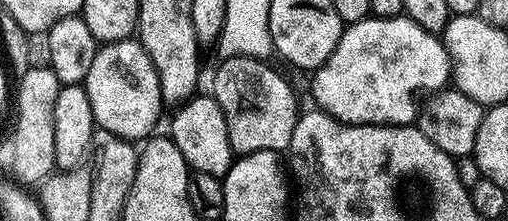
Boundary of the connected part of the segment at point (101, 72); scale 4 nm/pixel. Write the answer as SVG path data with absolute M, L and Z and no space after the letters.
M128 38L102 45L91 62L83 87L92 104L93 121L102 131L134 142L154 133L153 128L165 103L154 63L138 39Z

